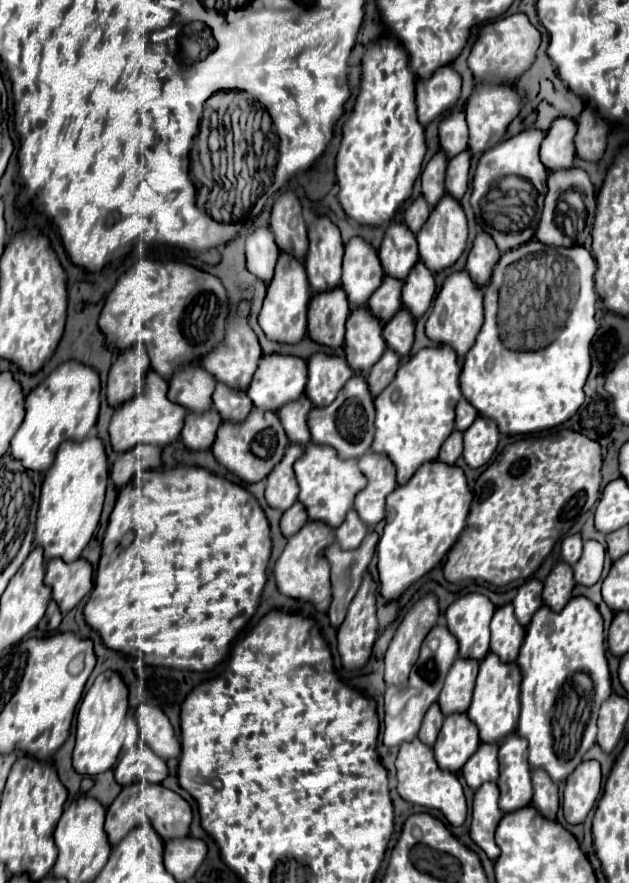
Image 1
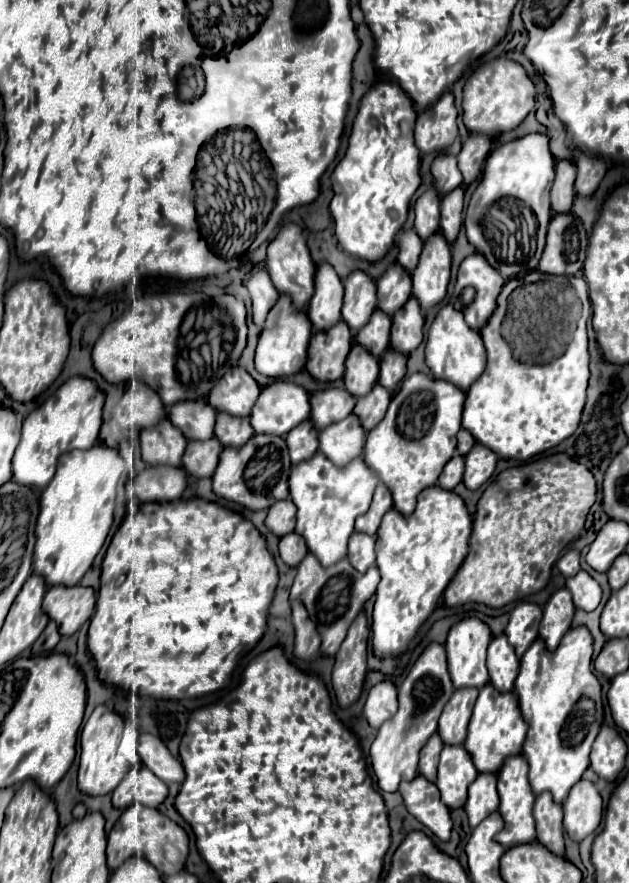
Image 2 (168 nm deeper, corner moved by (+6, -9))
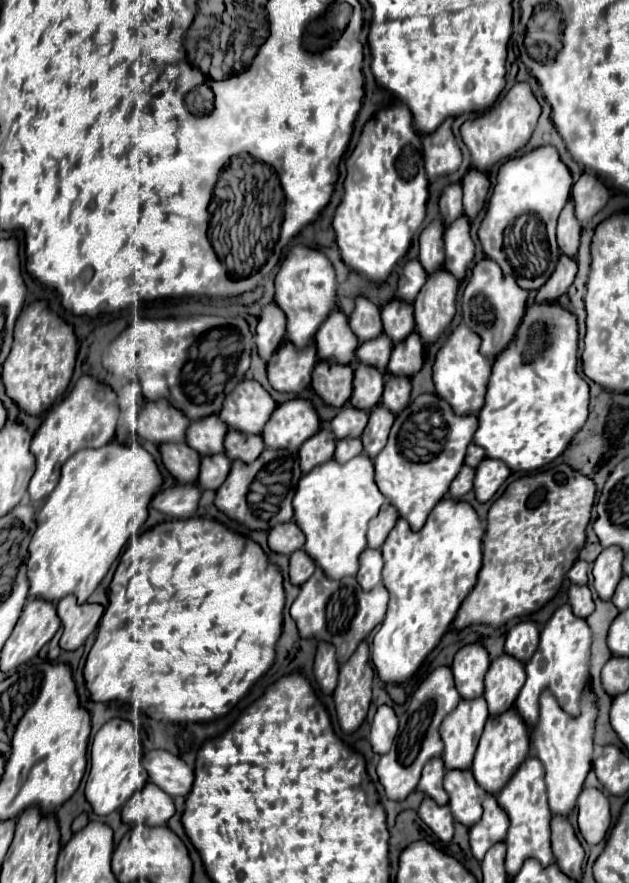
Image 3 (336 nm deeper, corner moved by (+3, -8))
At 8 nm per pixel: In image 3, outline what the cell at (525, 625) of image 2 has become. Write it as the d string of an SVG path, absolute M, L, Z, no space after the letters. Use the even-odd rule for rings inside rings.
M534 620L518 622L514 628L510 628L504 650L526 662L534 654L534 648L538 648L538 636L540 636L540 628Z

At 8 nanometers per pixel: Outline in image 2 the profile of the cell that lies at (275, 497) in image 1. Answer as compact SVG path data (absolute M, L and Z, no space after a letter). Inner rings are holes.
M285 499L285 501L277 501L269 513L267 513L267 519L265 519L265 527L277 535L279 539L285 537L287 533L293 533L295 531L295 505L291 499Z

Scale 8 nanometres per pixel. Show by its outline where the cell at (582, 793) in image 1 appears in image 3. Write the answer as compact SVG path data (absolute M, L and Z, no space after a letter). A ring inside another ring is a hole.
M584 788L578 796L578 828L582 838L594 846L610 828L610 804L598 788Z

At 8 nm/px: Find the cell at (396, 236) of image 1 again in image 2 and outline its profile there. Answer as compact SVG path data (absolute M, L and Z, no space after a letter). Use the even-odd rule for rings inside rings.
M399 265L387 269L387 273L377 283L379 309L393 317L411 297L411 277Z

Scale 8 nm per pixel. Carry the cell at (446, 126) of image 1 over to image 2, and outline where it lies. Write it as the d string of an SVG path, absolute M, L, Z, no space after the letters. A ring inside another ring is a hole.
M439 155L431 165L431 173L435 177L435 189L439 197L445 197L451 193L451 189L457 189L463 183L463 175L453 155Z

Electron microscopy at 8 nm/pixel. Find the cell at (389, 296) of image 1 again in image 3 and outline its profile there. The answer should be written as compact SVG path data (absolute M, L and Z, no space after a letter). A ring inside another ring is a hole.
M382 332L380 336L362 342L356 350L356 358L358 358L358 362L370 364L370 366L378 368L380 372L386 372L390 352L392 352L392 340L386 336L386 332Z

